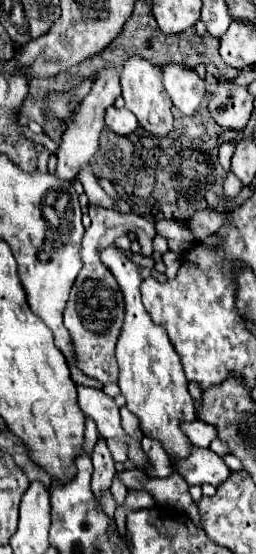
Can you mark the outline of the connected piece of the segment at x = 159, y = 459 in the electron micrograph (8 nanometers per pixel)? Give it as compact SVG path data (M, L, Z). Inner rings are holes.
M144 436L142 441L143 451L148 454L150 462L154 468L150 468L148 476L158 476L158 478L166 478L172 474L172 464L170 464L170 456L166 454L166 450L162 448L162 444L150 436Z

